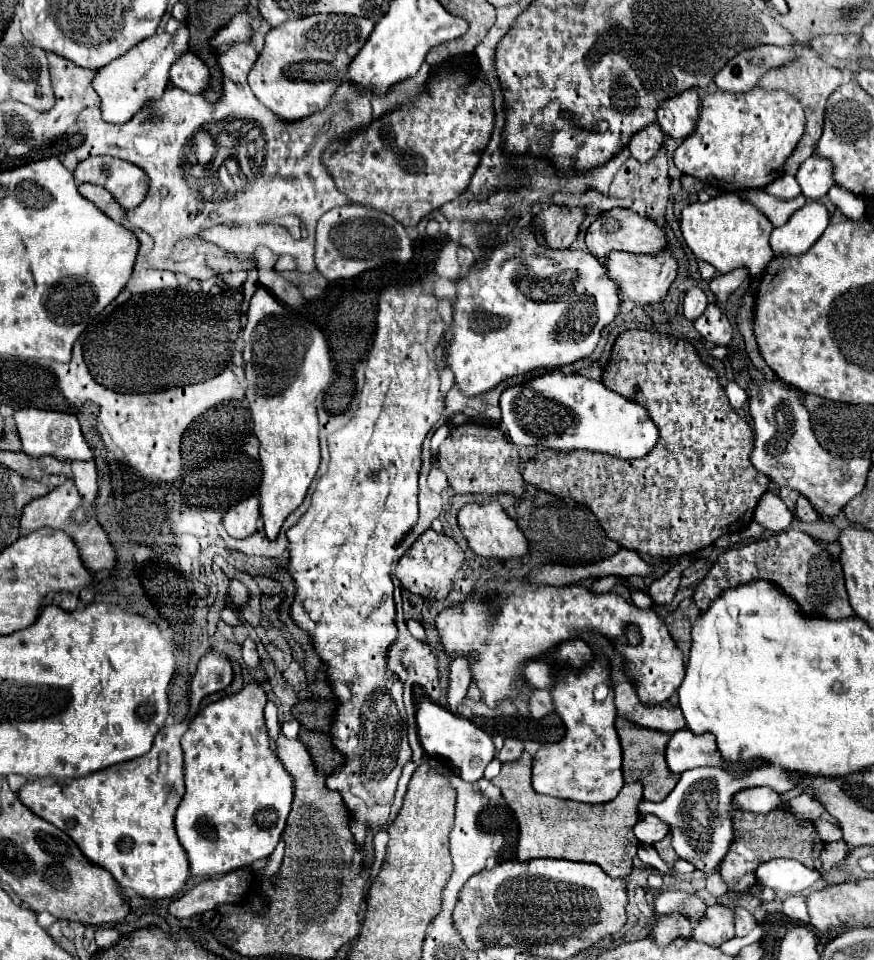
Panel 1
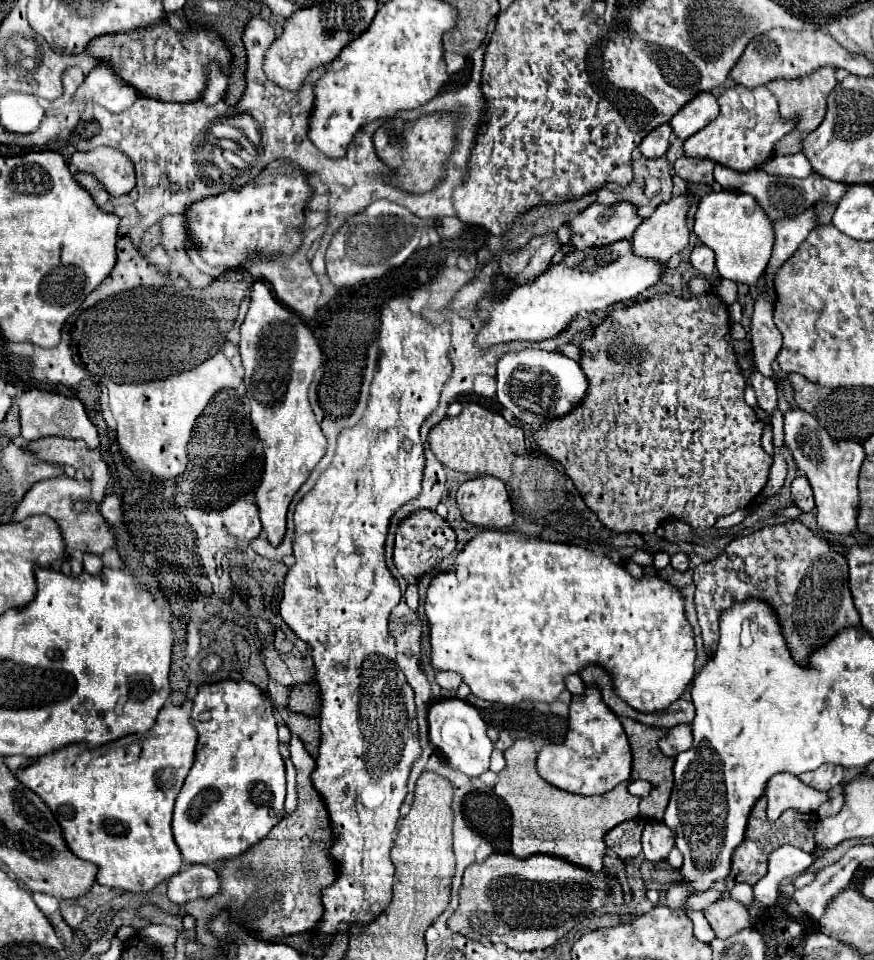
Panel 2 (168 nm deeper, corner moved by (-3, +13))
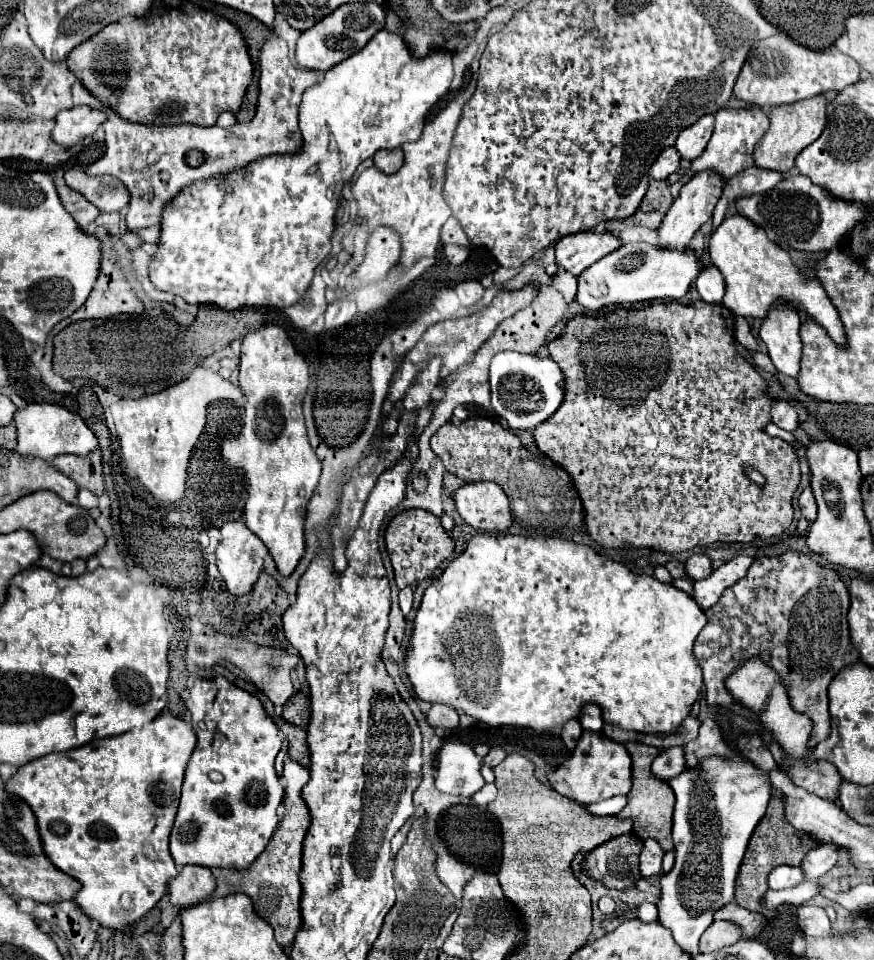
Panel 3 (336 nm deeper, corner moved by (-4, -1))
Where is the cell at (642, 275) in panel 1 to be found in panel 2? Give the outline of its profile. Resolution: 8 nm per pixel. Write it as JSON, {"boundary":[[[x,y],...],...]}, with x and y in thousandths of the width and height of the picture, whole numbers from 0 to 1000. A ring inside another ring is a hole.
{"boundary":[[[783,202],[783,204],[773,204],[773,206],[767,206],[767,210],[760,210],[751,217],[751,221],[739,227],[730,240],[725,242],[723,246],[723,256],[725,256],[725,263],[730,267],[744,267],[744,269],[751,269],[755,273],[764,273],[769,265],[783,260],[787,256],[787,246],[789,246],[789,240],[785,235],[785,223],[787,223],[787,217],[792,213],[792,202]]]}

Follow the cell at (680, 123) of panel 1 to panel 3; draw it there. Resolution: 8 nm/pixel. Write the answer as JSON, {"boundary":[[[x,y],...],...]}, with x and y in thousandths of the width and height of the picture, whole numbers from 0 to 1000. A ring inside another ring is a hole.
{"boundary":[[[807,119],[807,123],[797,125],[793,131],[784,133],[784,135],[775,142],[772,154],[775,154],[777,160],[779,160],[781,165],[786,165],[786,167],[797,165],[797,163],[807,156],[811,144],[814,144],[814,140],[816,140],[816,133],[818,133],[818,121],[816,121],[816,119]]]}

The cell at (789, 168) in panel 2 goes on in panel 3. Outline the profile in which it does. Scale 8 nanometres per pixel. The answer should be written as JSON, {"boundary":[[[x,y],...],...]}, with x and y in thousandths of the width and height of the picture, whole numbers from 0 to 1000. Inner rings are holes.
{"boundary":[[[862,173],[857,177],[850,177],[848,181],[843,181],[841,185],[832,188],[834,192],[827,198],[825,208],[818,215],[818,223],[816,223],[816,235],[823,235],[823,231],[827,231],[830,221],[832,221],[832,213],[839,206],[846,206],[848,202],[857,204],[857,202],[868,202],[868,200],[878,200],[882,196],[887,196],[894,188],[898,185],[896,179],[889,177],[875,177],[868,173]]]}

